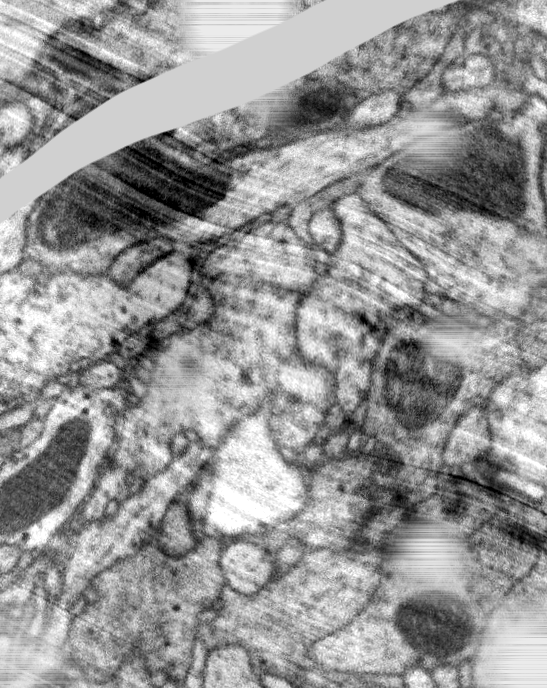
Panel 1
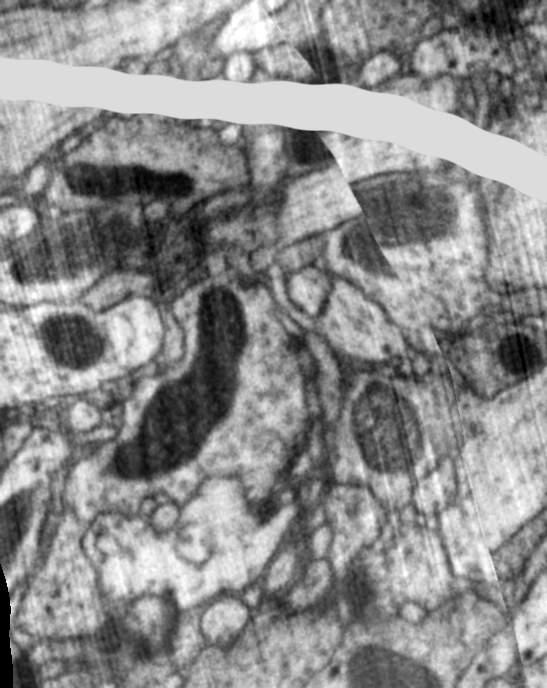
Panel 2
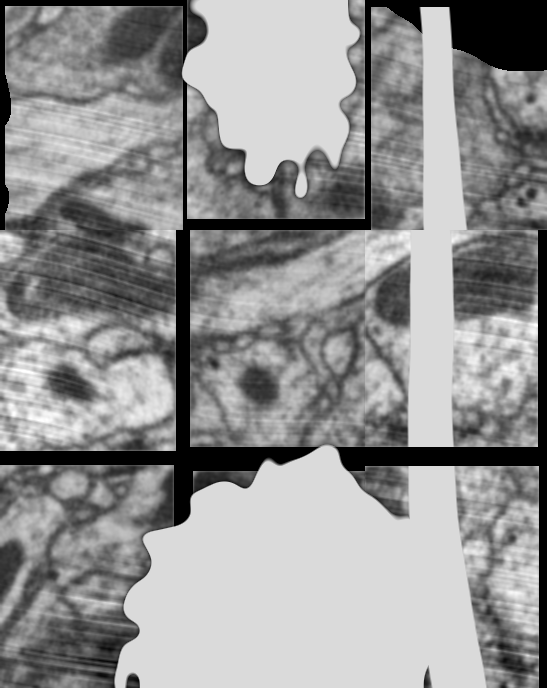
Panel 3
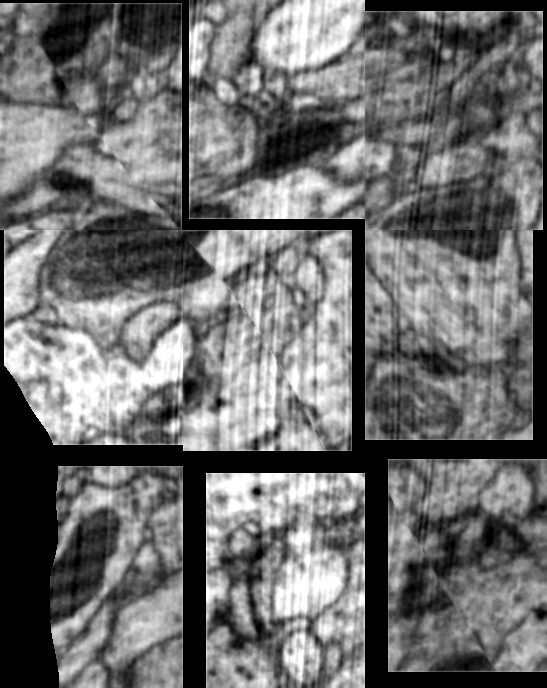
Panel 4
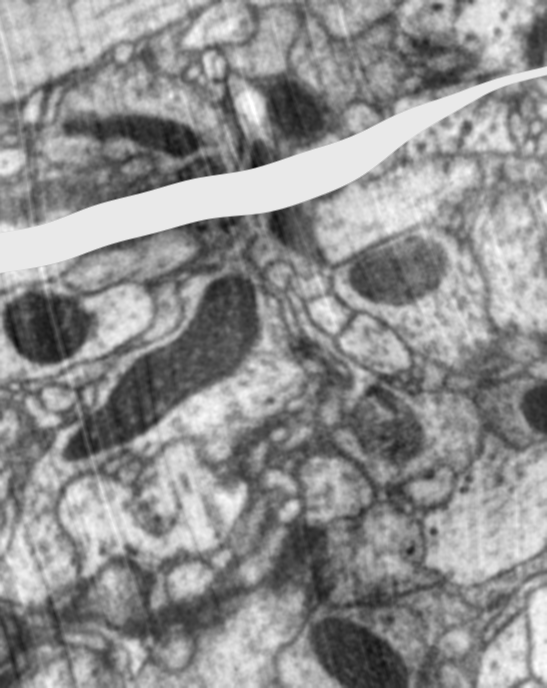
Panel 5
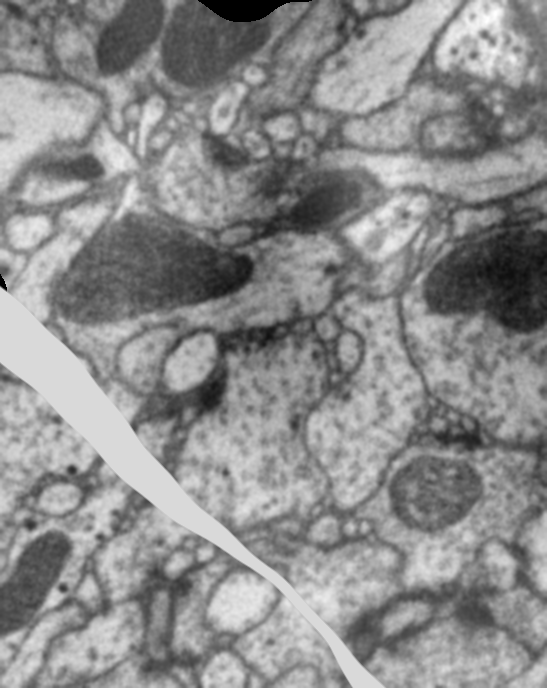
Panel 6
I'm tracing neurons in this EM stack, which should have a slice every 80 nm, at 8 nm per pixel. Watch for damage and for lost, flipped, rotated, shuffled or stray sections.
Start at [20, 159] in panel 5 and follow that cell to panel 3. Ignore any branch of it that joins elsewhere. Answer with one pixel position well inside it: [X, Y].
[3, 246]

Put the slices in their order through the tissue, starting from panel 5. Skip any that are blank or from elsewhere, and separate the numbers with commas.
5, 2, 3, 1, 4, 6

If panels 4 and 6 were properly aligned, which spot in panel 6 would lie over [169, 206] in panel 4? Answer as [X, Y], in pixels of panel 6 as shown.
[199, 241]

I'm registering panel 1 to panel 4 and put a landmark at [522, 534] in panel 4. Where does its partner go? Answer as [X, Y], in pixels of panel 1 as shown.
[491, 494]

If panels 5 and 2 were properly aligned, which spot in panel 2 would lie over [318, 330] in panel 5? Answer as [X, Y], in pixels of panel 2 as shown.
[305, 314]

